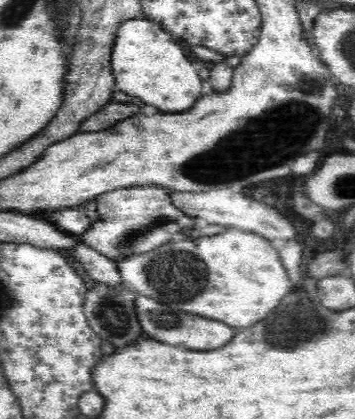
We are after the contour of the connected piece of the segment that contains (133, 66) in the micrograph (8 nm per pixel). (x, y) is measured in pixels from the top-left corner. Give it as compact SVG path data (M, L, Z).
M141 17L129 19L118 26L111 57L111 70L120 91L141 99L163 113L182 113L192 110L202 95L202 81L182 44L170 38L157 23Z

